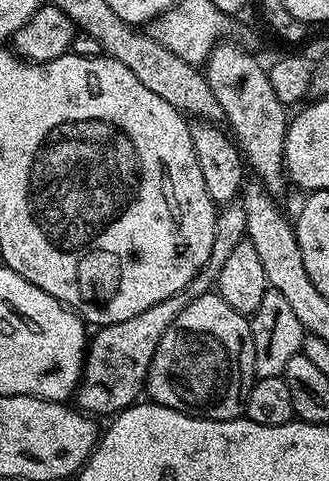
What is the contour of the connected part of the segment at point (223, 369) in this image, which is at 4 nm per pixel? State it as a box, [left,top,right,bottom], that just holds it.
[145,291,255,421]

